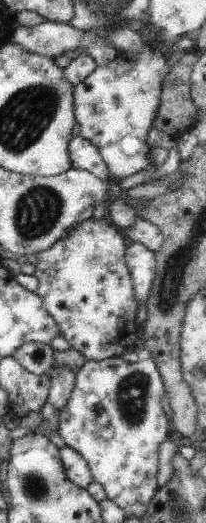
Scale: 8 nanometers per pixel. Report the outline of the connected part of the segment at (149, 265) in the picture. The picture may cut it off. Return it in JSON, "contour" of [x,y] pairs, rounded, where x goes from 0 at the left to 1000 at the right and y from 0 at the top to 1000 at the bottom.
{"contour":[[[626,463],[607,484],[607,501],[680,585],[694,576],[714,577],[757,526],[752,484],[704,468]]]}

